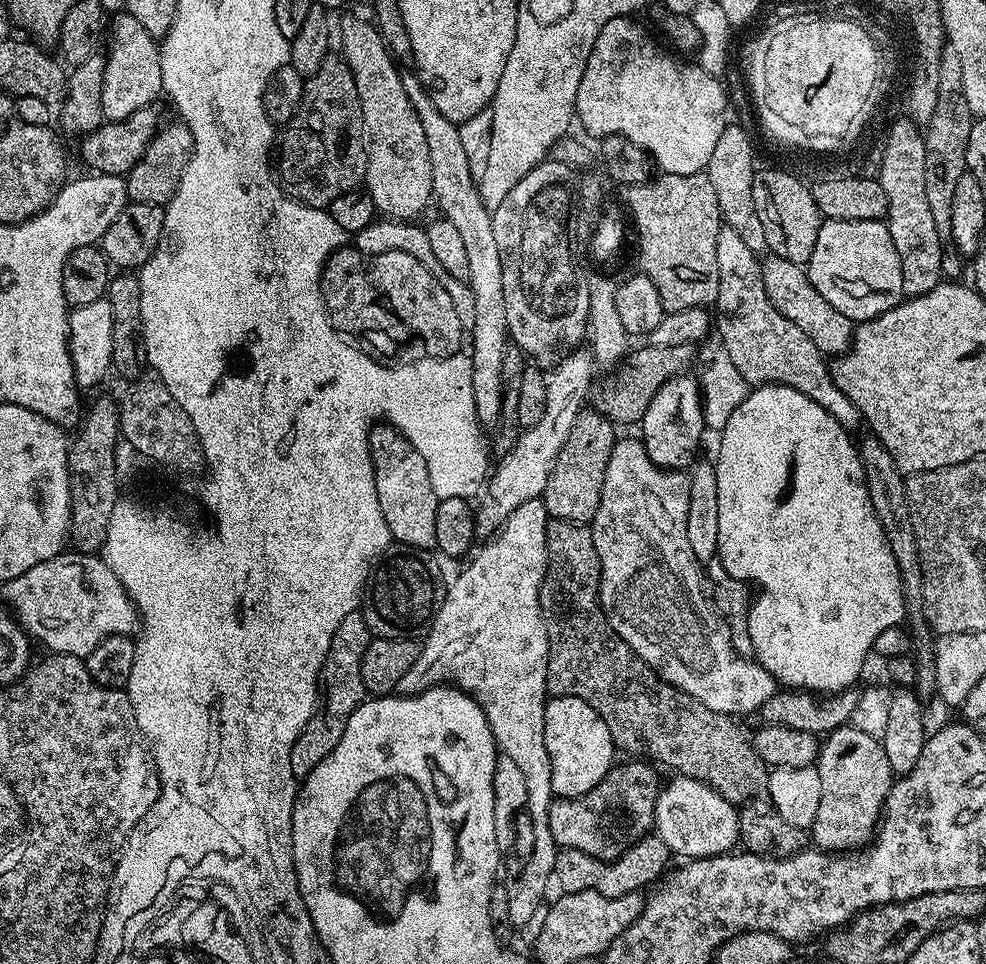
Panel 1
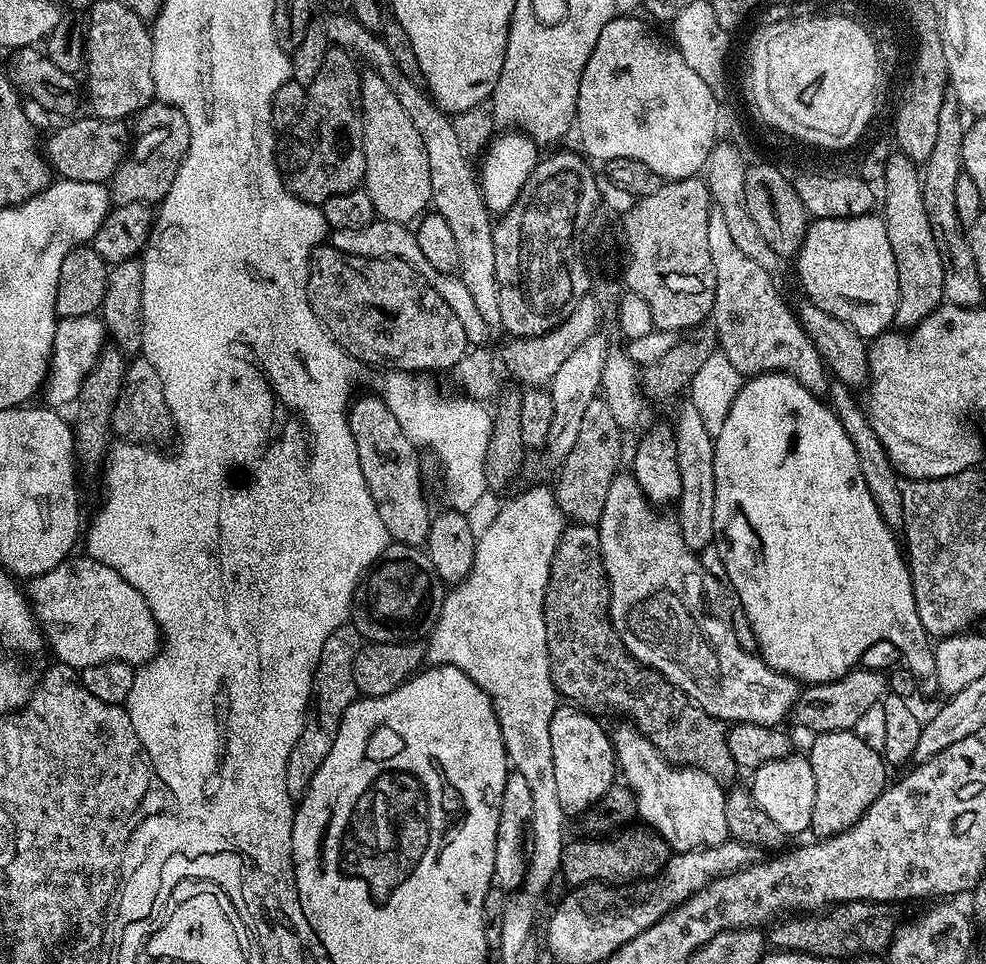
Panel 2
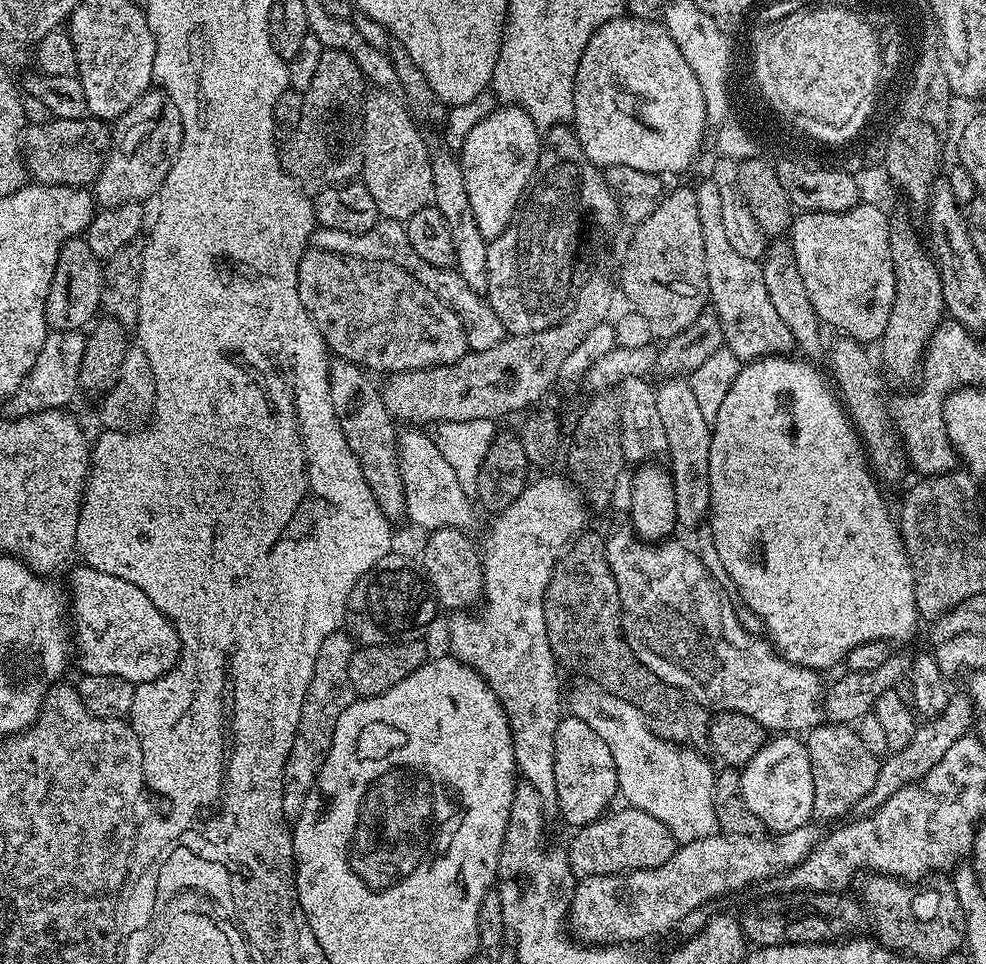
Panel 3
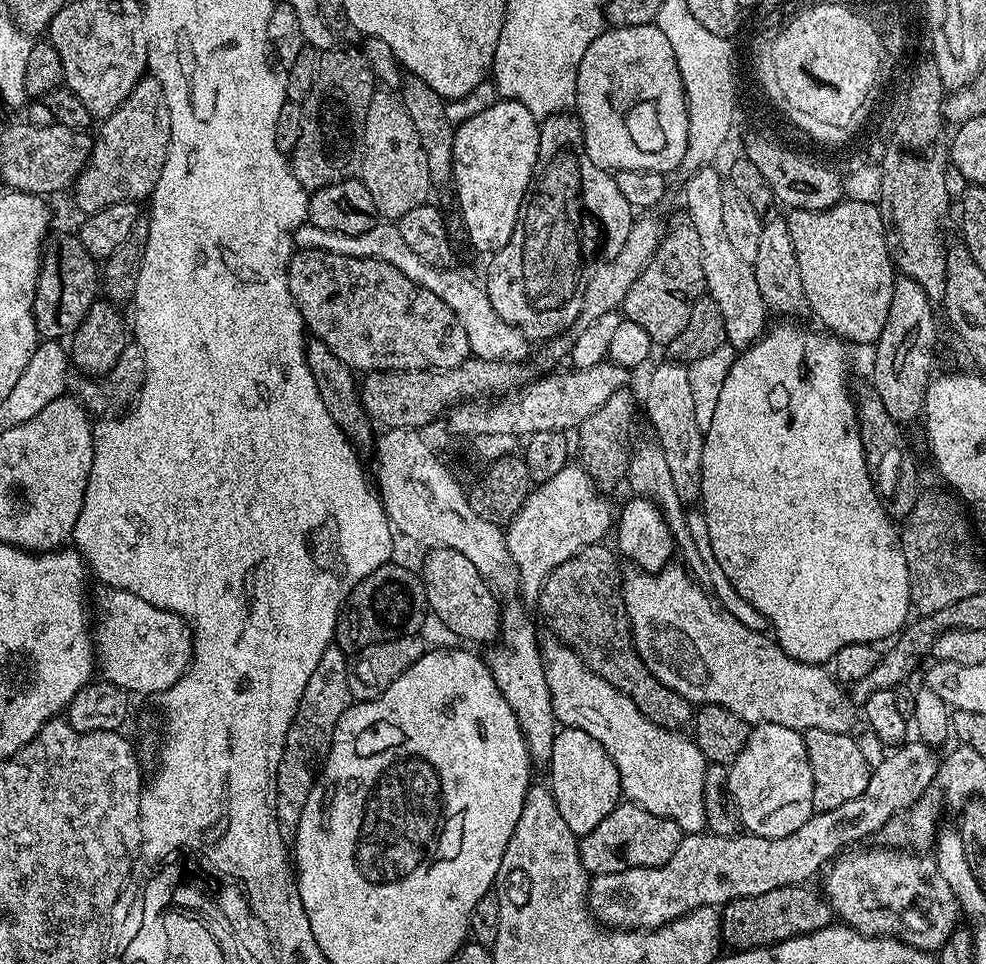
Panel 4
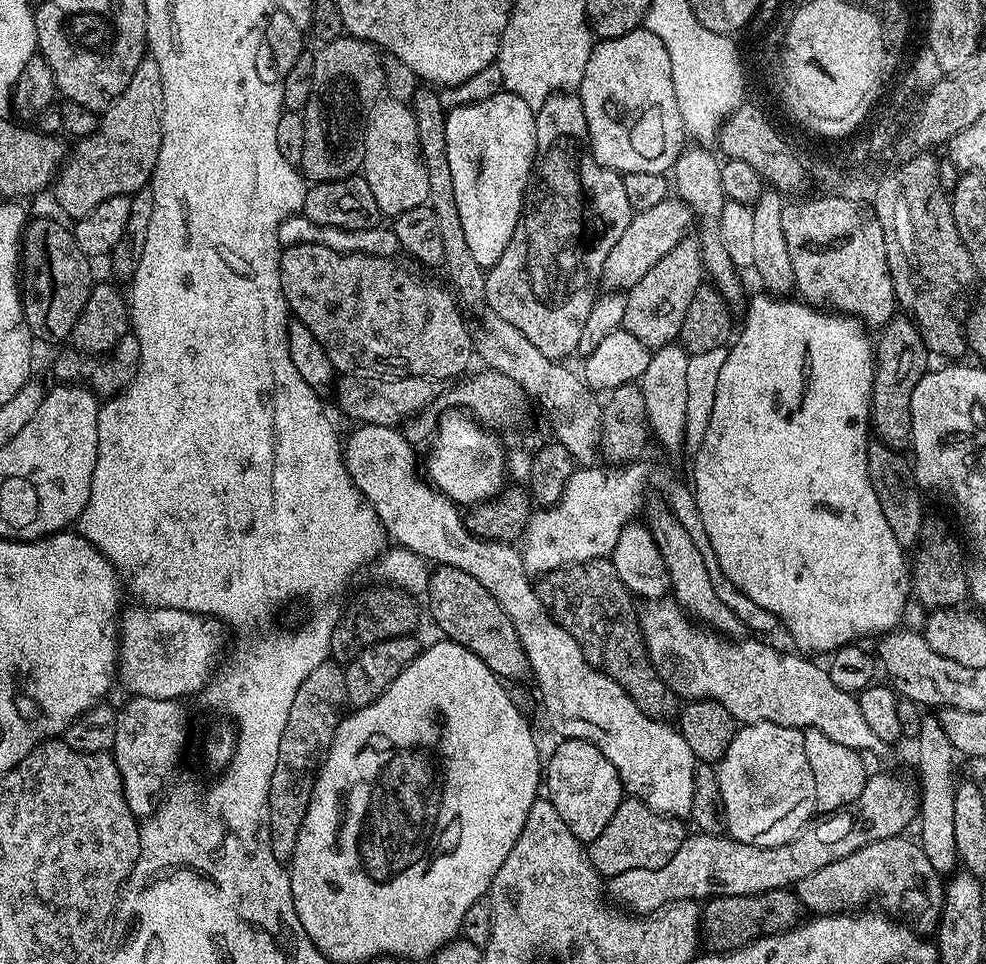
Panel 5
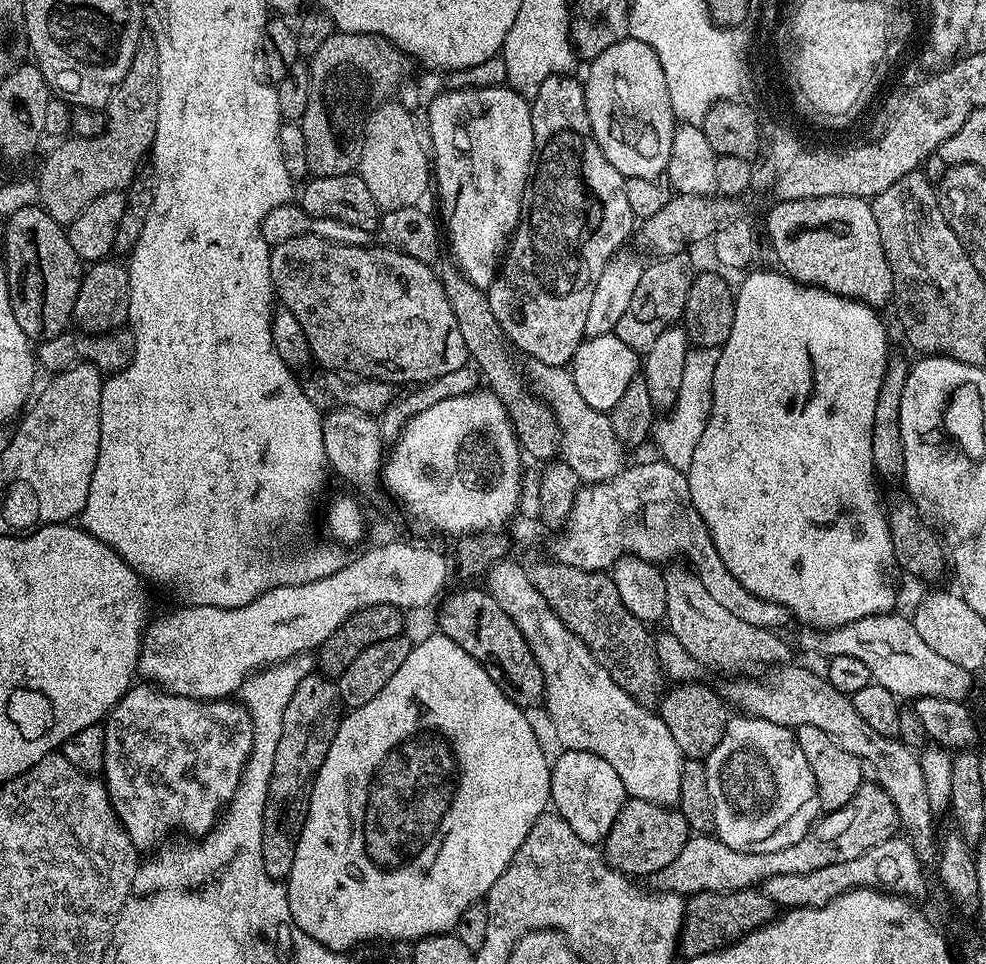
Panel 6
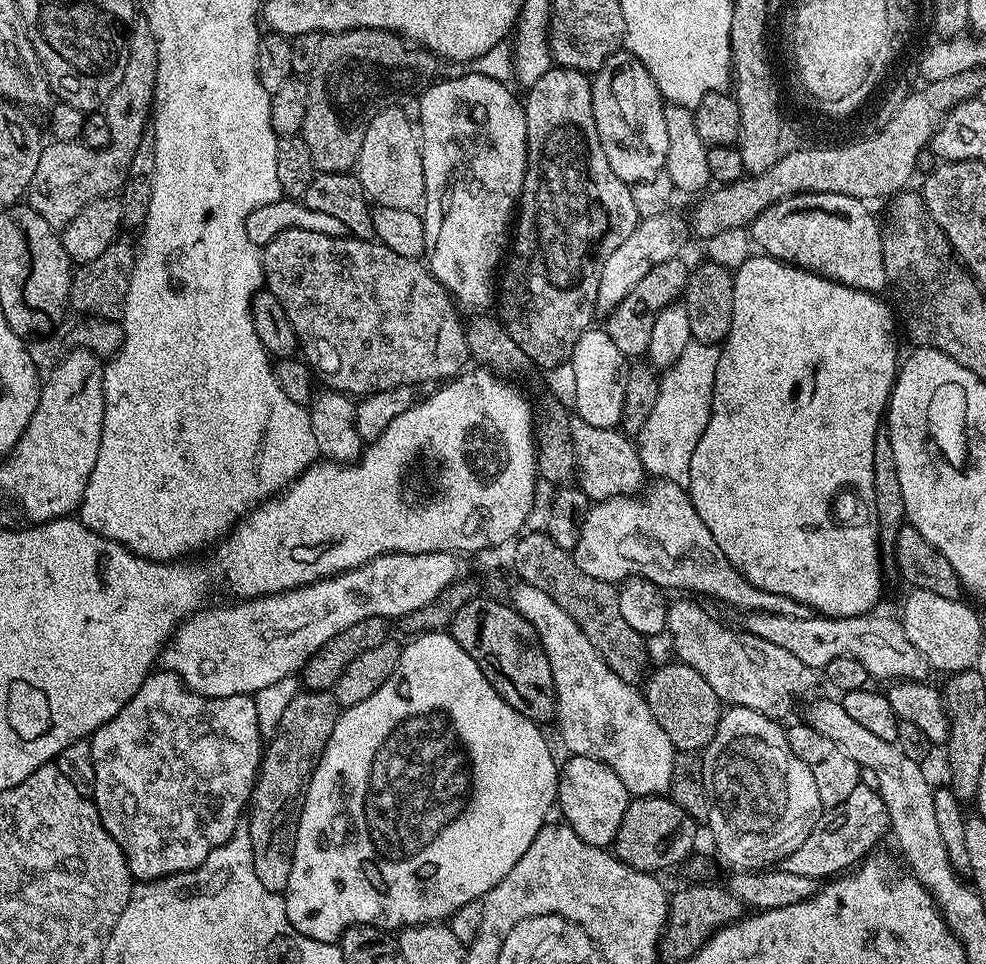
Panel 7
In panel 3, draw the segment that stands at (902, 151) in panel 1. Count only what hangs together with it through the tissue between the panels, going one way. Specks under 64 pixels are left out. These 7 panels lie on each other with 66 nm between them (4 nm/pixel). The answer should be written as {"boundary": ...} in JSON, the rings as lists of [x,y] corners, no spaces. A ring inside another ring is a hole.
{"boundary":[[[893,219],[891,226],[890,258],[894,266],[896,293],[894,306],[890,310],[890,322],[886,322],[886,330],[878,341],[879,367],[889,385],[908,384],[911,380],[913,383],[917,379],[928,343],[946,316],[940,272],[921,233],[919,236],[915,226],[908,220]]]}

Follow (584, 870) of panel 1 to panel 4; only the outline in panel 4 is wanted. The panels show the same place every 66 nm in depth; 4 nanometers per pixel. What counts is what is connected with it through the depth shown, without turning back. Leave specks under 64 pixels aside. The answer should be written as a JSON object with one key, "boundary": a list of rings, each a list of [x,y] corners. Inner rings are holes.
{"boundary":[[[621,802],[614,810],[610,810],[610,814],[606,814],[606,818],[602,818],[602,822],[598,822],[598,826],[594,826],[594,830],[590,830],[590,834],[579,837],[580,861],[592,876],[605,876],[631,868],[653,868],[670,862],[674,850],[678,850],[681,839],[680,827],[674,822],[658,814],[650,814],[650,810],[642,810],[637,804]]]}

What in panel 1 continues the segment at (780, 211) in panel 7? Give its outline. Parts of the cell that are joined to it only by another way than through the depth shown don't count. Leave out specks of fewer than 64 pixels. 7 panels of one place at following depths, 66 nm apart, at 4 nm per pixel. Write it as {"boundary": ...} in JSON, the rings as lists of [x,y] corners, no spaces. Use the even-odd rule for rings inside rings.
{"boundary":[[[825,219],[818,230],[818,242],[814,242],[814,254],[810,254],[806,271],[814,290],[818,290],[834,310],[846,314],[846,318],[853,322],[873,320],[906,296],[902,286],[902,262],[898,262],[898,250],[894,250],[894,242],[884,220]]]}

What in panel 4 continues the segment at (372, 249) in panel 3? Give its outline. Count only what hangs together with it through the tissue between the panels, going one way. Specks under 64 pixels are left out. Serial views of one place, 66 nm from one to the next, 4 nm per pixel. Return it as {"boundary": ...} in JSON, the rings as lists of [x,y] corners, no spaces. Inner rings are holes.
{"boundary":[[[305,222],[292,233],[292,243],[297,249],[317,248],[326,250],[330,254],[370,258],[378,262],[386,262],[394,266],[394,270],[402,270],[402,274],[406,274],[410,282],[430,290],[430,294],[442,298],[442,302],[446,302],[446,306],[454,310],[458,322],[462,322],[462,330],[466,330],[468,351],[477,360],[517,362],[516,360],[524,360],[528,356],[528,347],[530,347],[528,337],[523,336],[514,326],[510,326],[510,322],[506,322],[506,318],[502,318],[502,314],[494,310],[488,297],[487,287],[480,285],[479,288],[466,273],[459,272],[459,267],[439,268],[422,262],[422,258],[418,258],[418,254],[410,250],[406,238],[402,238],[399,223],[381,222],[366,230],[366,234],[338,234],[334,230],[318,230],[318,226]]]}

